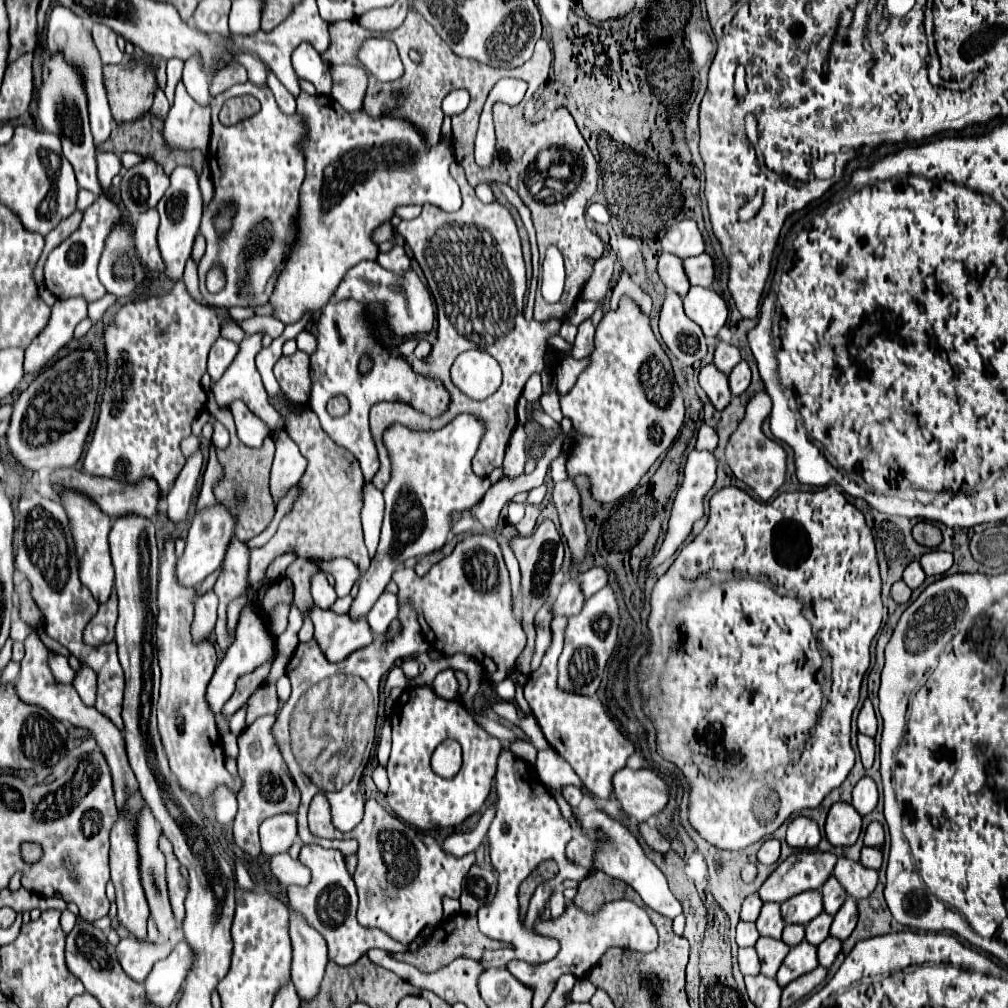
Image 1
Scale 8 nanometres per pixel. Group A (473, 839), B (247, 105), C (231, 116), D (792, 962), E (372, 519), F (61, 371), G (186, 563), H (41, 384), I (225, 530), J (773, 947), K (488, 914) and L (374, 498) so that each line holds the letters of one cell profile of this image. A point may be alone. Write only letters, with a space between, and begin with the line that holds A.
A
B C
D
E L
F H
G I
J
K

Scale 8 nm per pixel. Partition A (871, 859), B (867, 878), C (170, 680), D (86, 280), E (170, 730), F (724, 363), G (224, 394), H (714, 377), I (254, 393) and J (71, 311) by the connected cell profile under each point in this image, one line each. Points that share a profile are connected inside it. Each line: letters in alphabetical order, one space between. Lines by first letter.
A
B
C E
D
F
G I
H
J

